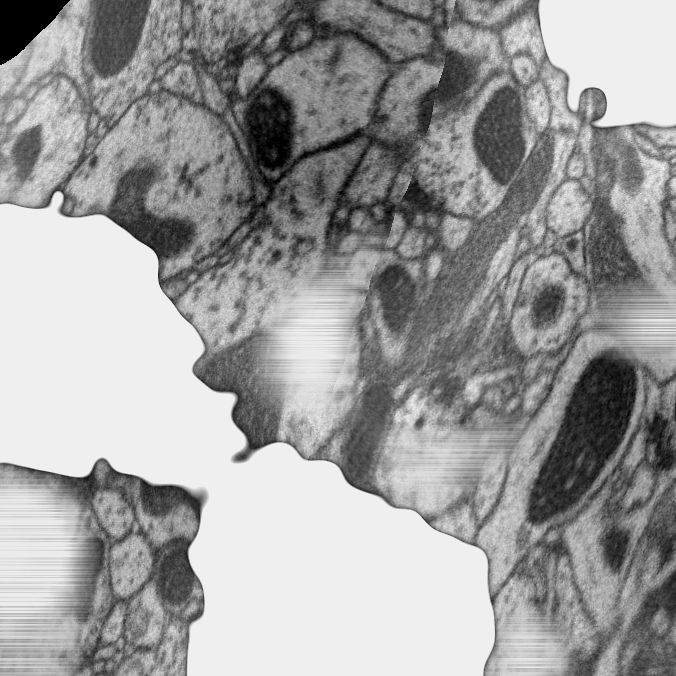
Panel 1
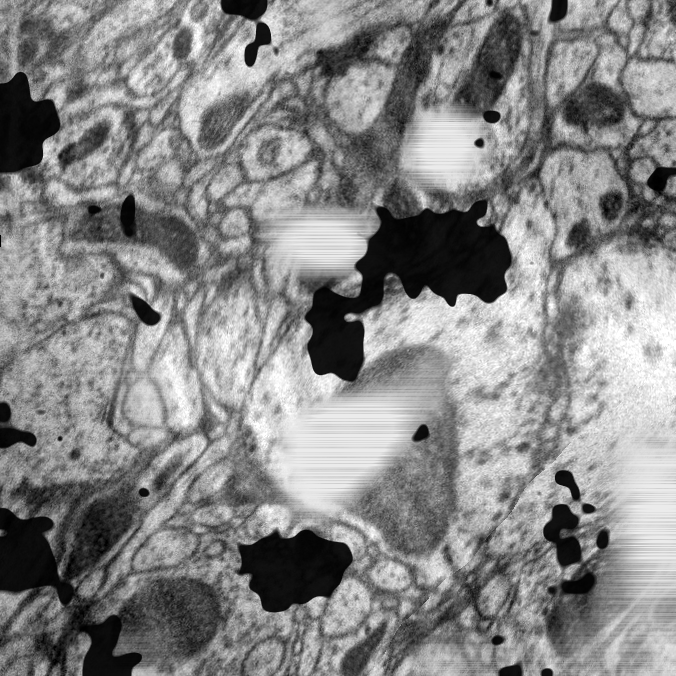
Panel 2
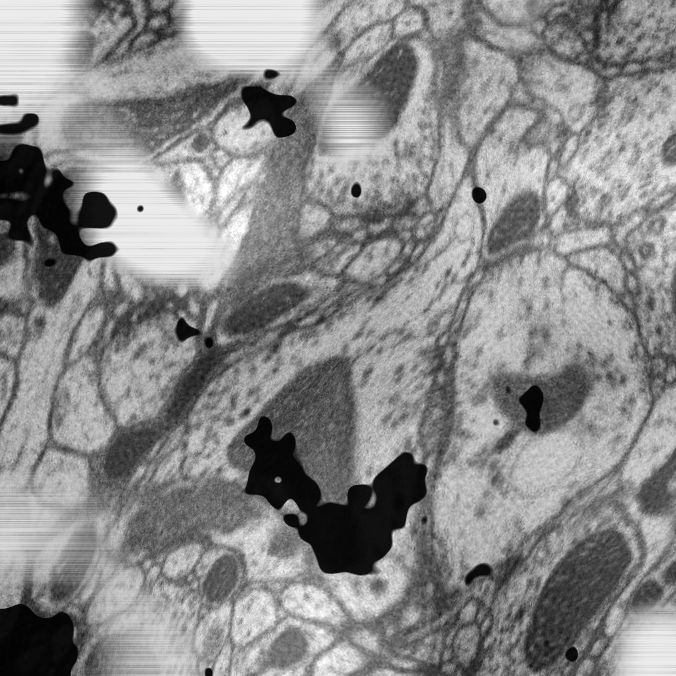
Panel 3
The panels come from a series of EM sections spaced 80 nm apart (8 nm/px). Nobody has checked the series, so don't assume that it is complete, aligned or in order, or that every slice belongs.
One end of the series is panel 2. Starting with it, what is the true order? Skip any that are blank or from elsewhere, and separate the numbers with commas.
2, 3, 1

